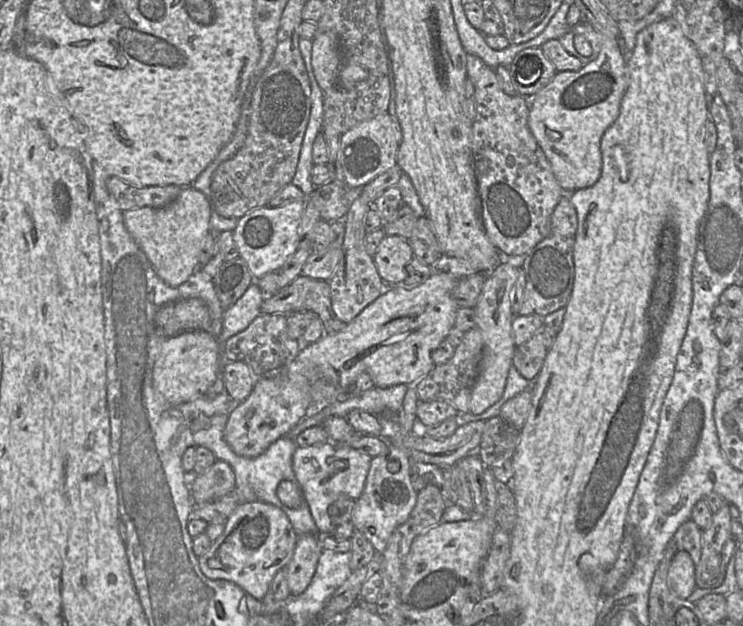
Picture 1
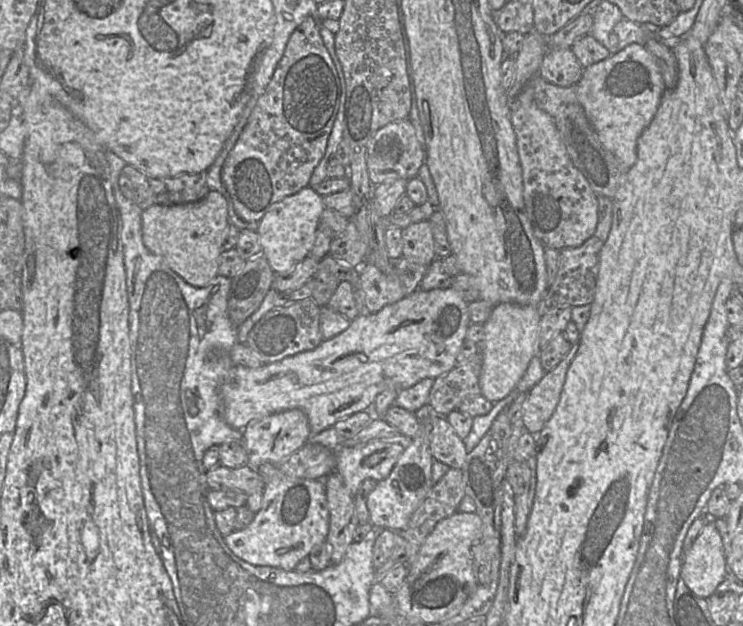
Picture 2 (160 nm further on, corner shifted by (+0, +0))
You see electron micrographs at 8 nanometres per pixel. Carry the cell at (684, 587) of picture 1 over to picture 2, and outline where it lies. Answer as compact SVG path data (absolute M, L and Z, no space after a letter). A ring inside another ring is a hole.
M713 520L704 525L688 553L684 553L680 578L694 594L707 599L727 575L723 537Z

